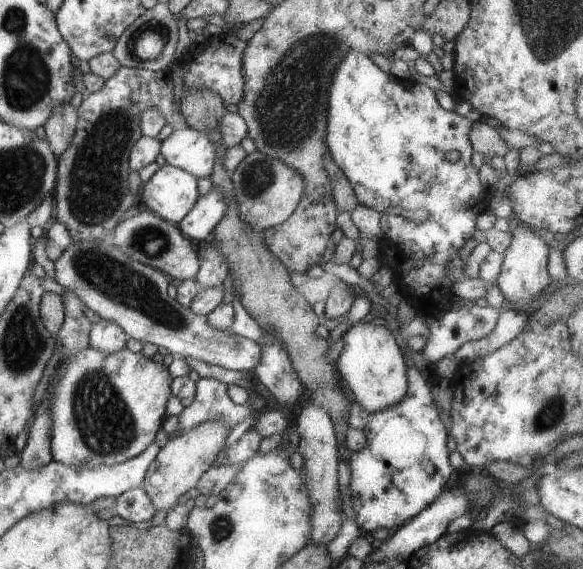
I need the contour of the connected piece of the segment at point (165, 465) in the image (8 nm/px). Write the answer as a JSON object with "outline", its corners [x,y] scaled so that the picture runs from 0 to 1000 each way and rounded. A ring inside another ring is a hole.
{"outline":[[[383,738],[348,740],[312,757],[307,766],[292,770],[269,794],[269,801],[259,808],[252,821],[245,845],[238,856],[256,872],[256,882],[268,898],[290,896],[297,891],[307,872],[314,872],[321,861],[328,861],[338,851],[338,844],[362,819],[372,794],[386,784],[386,770],[393,763],[393,749]]]}

